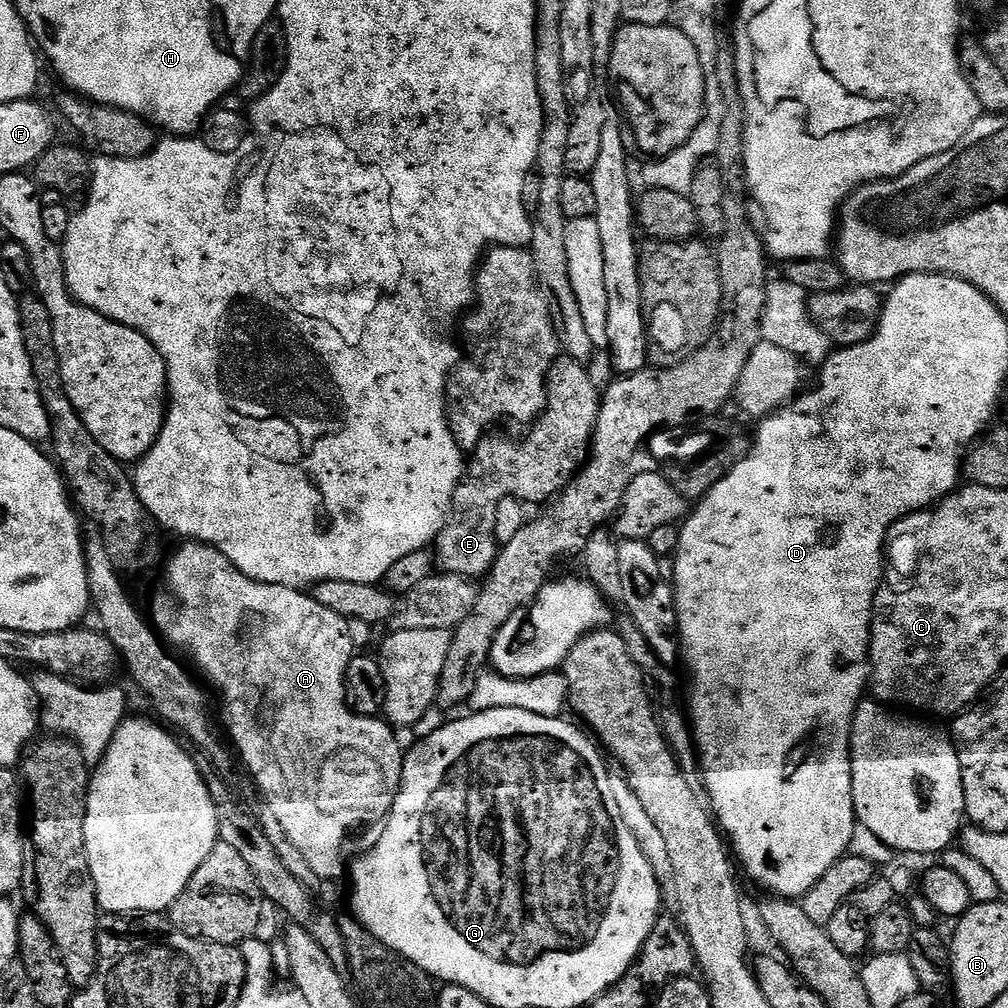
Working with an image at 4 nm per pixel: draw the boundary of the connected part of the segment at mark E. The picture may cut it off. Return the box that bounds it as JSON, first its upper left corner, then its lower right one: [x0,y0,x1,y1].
[434,355,601,578]

